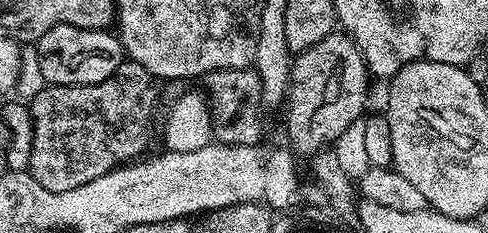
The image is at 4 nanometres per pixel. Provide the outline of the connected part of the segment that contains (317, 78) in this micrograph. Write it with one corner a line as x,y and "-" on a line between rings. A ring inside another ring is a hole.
334,30
323,42
315,42
315,46
296,53
284,109
292,151
298,157
312,158
322,149
336,145
339,134
343,134
351,122
362,119
369,100
369,80
369,65
359,46
344,31

